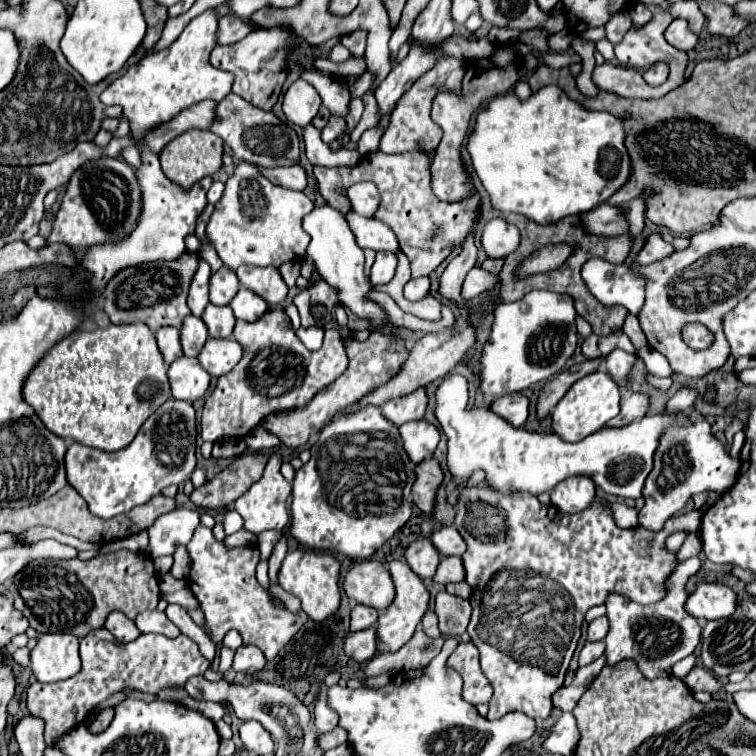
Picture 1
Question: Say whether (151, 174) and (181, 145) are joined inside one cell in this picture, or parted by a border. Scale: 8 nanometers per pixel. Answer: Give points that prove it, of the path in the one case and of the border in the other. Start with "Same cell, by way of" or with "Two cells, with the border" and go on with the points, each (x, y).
Two cells, with the border (159, 153), (162, 172), (172, 182), (182, 186), (183, 189), (191, 188), (192, 184), (206, 176), (212, 177)

